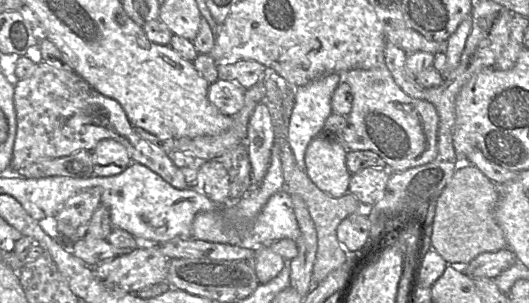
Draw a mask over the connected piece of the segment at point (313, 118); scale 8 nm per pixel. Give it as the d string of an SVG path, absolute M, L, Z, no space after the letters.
M332 73L317 78L308 84L296 88L295 105L290 117L288 141L295 158L296 165L304 171L305 152L311 140L322 132L324 123L333 112L331 100L338 84L343 81L342 74Z

